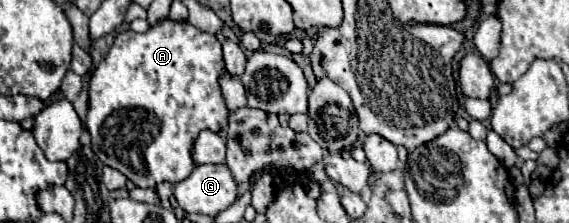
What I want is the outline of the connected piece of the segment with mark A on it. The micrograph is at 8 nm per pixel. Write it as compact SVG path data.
M161 20L159 24L151 26L149 32L137 34L133 30L121 32L115 38L115 44L111 48L111 52L107 54L107 58L95 68L95 72L91 74L91 82L89 82L89 112L87 112L87 130L91 134L91 148L93 152L99 156L99 160L119 172L123 172L129 180L133 180L137 186L141 188L157 188L157 182L169 180L171 184L187 178L195 164L191 160L191 140L195 140L195 136L203 130L203 128L211 128L213 132L219 132L225 124L227 124L227 106L225 100L221 96L221 86L219 86L219 74L225 70L223 64L223 54L221 54L221 44L217 42L217 38L213 34L207 34L199 28L195 28L189 22L177 22L177 20Z

